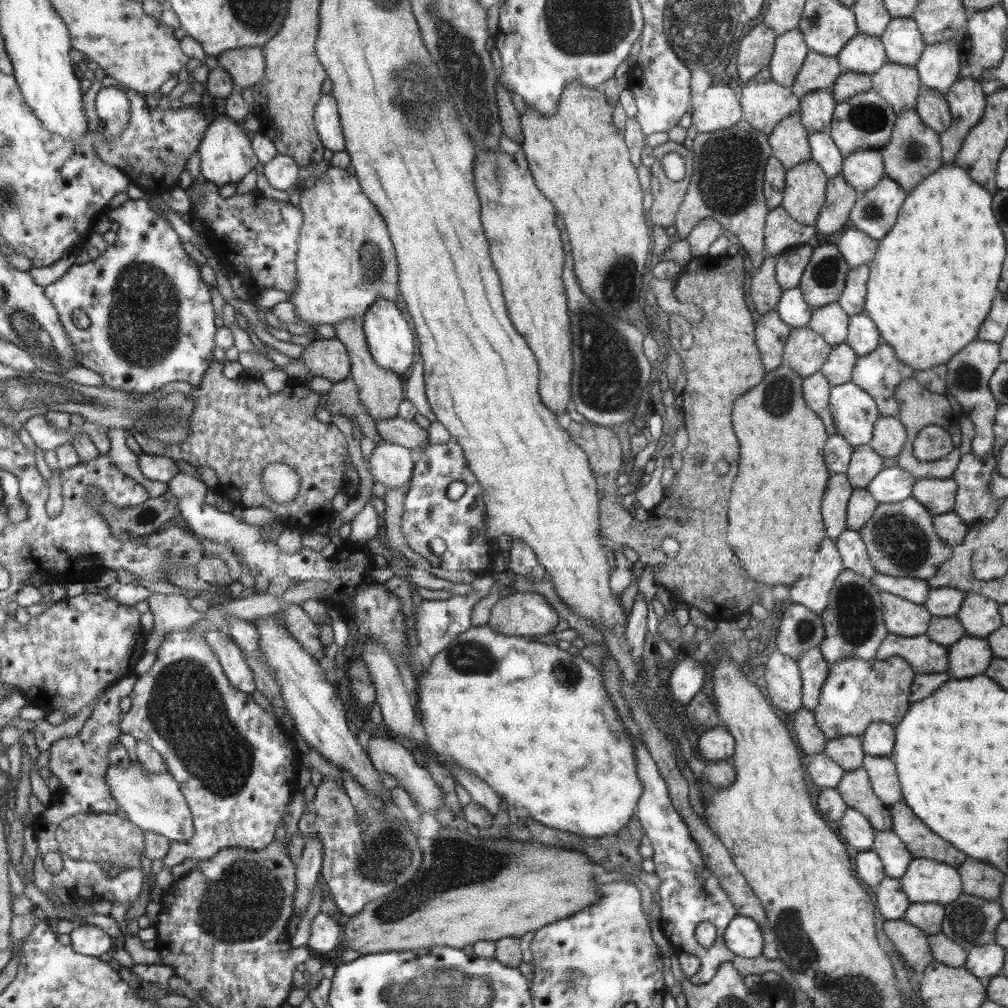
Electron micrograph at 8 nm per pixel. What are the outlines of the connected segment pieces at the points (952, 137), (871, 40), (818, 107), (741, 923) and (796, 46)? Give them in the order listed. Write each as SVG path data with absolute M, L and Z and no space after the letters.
M960 78L948 90L946 99L952 111L952 124L946 132L940 134L944 147L944 164L951 165L960 152L970 129L985 116L988 98L982 91L982 84L972 78Z
M857 33L836 57L845 71L851 70L858 74L873 75L888 62L881 37L860 33Z
M815 91L801 98L800 118L809 133L827 131L836 112L837 102L832 91Z
M737 915L727 926L723 938L735 956L754 958L763 954L763 930L752 918Z
M794 29L781 34L777 40L777 48L774 49L773 61L770 62L771 80L782 87L792 88L809 51L800 30Z

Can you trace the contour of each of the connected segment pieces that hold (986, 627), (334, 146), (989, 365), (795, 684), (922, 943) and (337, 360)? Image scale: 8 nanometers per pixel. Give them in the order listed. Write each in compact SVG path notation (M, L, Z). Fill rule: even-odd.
M975 592L967 593L963 608L956 616L961 621L966 634L986 639L989 634L1001 628L1004 622L1000 620L1000 614L996 610L998 606L994 601Z
M322 95L316 106L316 127L317 133L321 134L322 142L325 143L328 150L332 152L342 152L345 150L345 135L341 127L341 115L337 107L337 99L332 95Z
M974 340L970 345L965 346L958 354L947 364L947 379L946 395L956 397L956 400L961 404L961 409L964 414L968 414L975 427L975 438L971 453L978 458L990 456L990 452L994 450L994 422L996 421L997 410L1000 408L1000 403L992 393L989 382L997 372L999 366L1004 359L1001 357L1001 343L988 342L984 340Z
M775 650L764 667L767 682L764 688L774 706L788 716L801 710L804 706L804 683L800 663Z
M903 919L886 921L883 931L896 946L904 962L912 970L924 974L926 968L934 961L932 948L929 947L925 932Z
M337 337L322 340L314 338L309 346L304 347L300 359L313 376L322 376L334 384L352 373L348 347Z

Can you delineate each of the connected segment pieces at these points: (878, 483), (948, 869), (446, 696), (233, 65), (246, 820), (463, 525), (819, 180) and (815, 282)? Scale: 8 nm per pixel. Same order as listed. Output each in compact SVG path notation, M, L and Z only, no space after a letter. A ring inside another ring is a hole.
M900 467L886 468L870 481L867 490L879 504L894 504L913 495L915 482L909 471Z
M916 858L901 878L910 903L936 903L946 906L957 901L964 892L964 883L957 867L929 858Z
M486 624L469 628L459 638L454 639L452 644L432 657L429 667L417 680L413 697L414 702L416 702L417 696L418 704L414 704L414 706L415 709L418 709L417 716L419 714L420 726L426 734L425 744L431 752L436 752L445 766L461 766L461 768L470 770L478 778L486 780L488 786L494 788L500 794L500 798L504 798L510 806L528 810L528 814L534 820L542 822L544 826L568 830L574 834L599 837L616 834L621 828L624 828L636 813L637 802L644 792L644 784L637 777L637 759L636 754L633 754L633 743L629 739L630 735L625 730L620 717L618 717L613 702L608 697L603 682L603 676L600 676L598 668L592 666L590 660L587 661L580 655L570 655L566 650L562 650L556 645L547 645L537 639L535 641L518 635L498 634L493 627Z
M243 46L222 53L217 58L222 67L232 78L236 88L248 89L264 79L265 56L262 46Z
M190 630L167 632L161 639L157 650L156 660L151 669L143 675L137 676L133 691L130 694L131 708L128 713L122 714L122 732L132 735L138 741L150 743L154 750L161 753L164 758L167 770L181 785L181 790L188 799L189 806L193 813L193 827L196 830L194 836L188 843L179 843L169 849L169 853L158 863L160 866L174 866L184 862L186 858L196 858L196 860L208 860L214 857L222 849L242 848L248 850L262 850L274 840L276 826L286 810L286 802L292 795L292 784L296 782L296 770L298 770L298 760L296 760L296 750L288 742L288 736L282 732L275 716L268 714L254 701L252 695L246 694L237 687L234 687L225 674L224 667L218 658L216 651L204 636L197 635Z
M454 440L446 444L428 444L414 464L409 483L401 524L408 546L421 554L434 568L470 570L477 576L492 575L498 550L489 535L486 494L477 474L470 470L469 460L465 458L462 447ZM458 480L464 480L469 485L468 489L459 500L449 500L446 495L448 486ZM432 538L444 540L446 550L442 555L432 553Z
M812 159L791 168L785 176L785 198L781 207L802 225L816 228L828 195L829 178Z
M825 243L813 250L798 287L814 310L839 301L845 290L848 265L836 244Z

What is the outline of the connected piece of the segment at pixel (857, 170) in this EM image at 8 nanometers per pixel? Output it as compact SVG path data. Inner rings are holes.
M859 150L844 157L842 175L860 194L872 190L886 176L884 156L878 150Z

